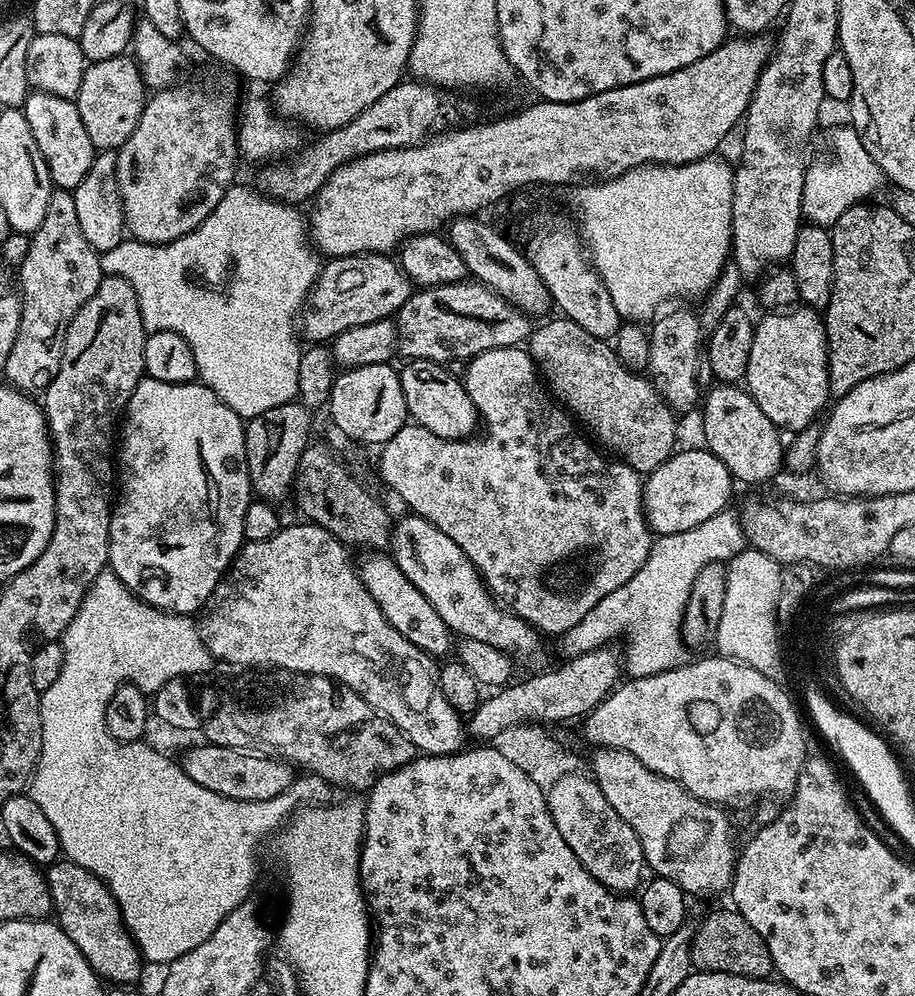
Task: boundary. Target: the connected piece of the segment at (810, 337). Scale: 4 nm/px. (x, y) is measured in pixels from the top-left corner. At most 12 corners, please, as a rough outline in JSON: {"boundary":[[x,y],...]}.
{"boundary":[[823,315],[759,317],[743,383],[795,434],[830,400]]}

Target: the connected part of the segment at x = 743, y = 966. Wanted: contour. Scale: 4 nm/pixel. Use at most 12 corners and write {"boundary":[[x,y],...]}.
{"boundary":[[731,907],[696,924],[692,966],[763,980],[764,939]]}

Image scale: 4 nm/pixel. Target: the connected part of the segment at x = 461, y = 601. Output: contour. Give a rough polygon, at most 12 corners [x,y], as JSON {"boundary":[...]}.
{"boundary":[[397,519],[390,555],[452,633],[530,654],[541,633],[438,526]]}

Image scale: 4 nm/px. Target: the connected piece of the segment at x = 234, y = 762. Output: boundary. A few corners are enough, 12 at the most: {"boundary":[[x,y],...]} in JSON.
{"boundary":[[199,743],[182,767],[198,786],[239,800],[282,794],[293,765]]}

